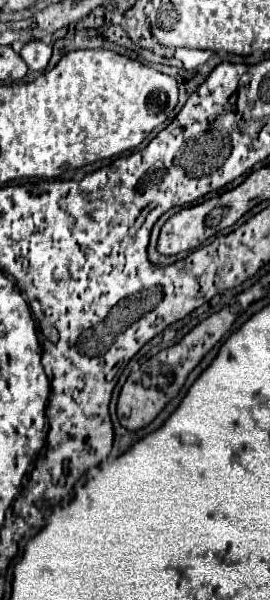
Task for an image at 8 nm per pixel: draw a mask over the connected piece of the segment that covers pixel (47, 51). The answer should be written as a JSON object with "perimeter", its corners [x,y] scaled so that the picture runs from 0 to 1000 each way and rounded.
{"perimeter":[[[107,68],[78,82],[78,95],[115,118],[167,118],[167,112],[189,98],[189,75],[167,75],[152,68]]]}

